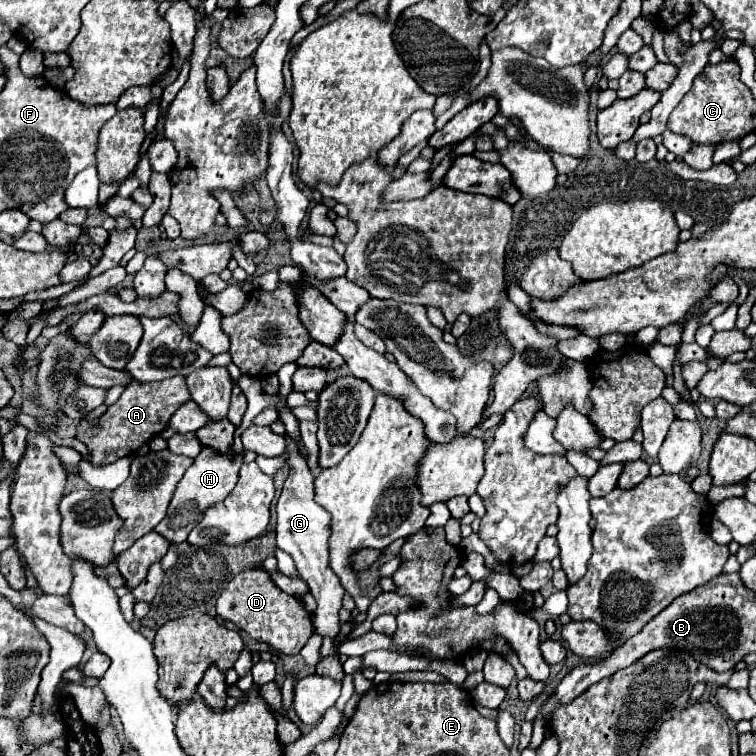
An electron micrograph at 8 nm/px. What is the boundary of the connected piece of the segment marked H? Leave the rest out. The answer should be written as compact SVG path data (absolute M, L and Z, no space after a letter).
M202 448L202 452L194 458L192 466L180 480L174 498L168 506L166 518L154 530L160 532L168 542L186 542L190 530L196 526L196 522L200 522L200 518L204 518L204 510L218 504L232 492L232 488L238 482L238 470L242 464L244 464L244 450L236 454L232 448L228 450L228 454L212 454L212 450Z

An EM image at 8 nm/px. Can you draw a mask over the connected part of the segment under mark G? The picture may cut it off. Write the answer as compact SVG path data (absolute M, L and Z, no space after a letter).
M284 434L288 440L288 458L286 462L290 464L290 476L284 482L282 494L276 504L276 540L278 548L284 550L286 554L292 556L300 578L310 586L310 594L316 598L318 608L314 610L314 632L324 636L336 638L340 632L340 622L338 622L338 610L342 606L342 596L344 596L344 586L340 586L340 578L332 574L332 568L328 566L328 522L330 514L316 504L314 500L314 474L306 466L306 458L300 454L300 442L292 438L290 434Z

